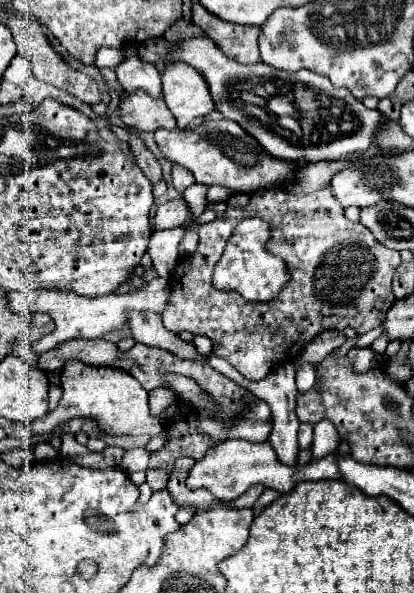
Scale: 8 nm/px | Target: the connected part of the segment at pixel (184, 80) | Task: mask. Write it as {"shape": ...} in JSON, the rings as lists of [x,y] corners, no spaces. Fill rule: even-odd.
{"shape":[[[175,63],[163,69],[163,99],[177,119],[177,127],[187,127],[193,119],[207,119],[215,109],[207,81],[187,63]]]}

